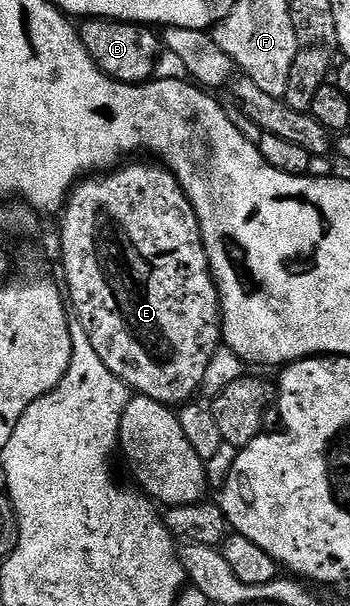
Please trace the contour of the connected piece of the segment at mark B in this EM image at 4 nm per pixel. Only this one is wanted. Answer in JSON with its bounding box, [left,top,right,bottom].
[79,19,163,85]

